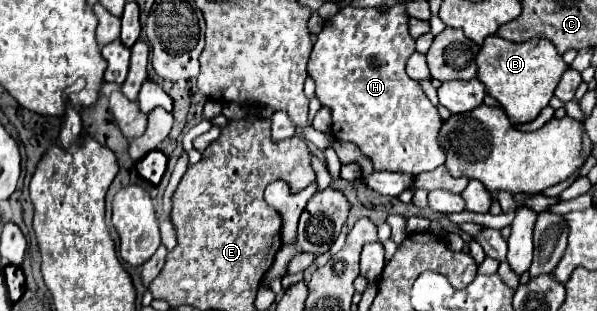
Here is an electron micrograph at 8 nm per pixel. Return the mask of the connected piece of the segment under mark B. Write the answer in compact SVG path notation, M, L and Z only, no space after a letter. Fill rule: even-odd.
M501 36L485 38L477 54L477 78L485 84L487 94L493 96L505 110L511 124L533 122L549 104L565 68L569 68L557 48L545 38L533 38L521 44L503 40Z

